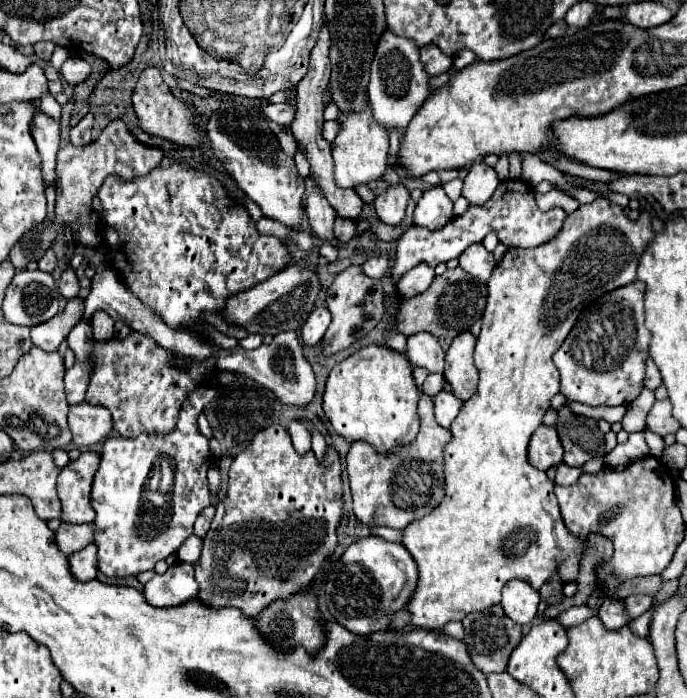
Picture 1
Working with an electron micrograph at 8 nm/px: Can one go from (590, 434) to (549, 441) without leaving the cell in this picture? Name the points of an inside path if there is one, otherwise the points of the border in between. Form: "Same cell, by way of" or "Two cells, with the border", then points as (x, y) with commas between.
Two cells, with the border (555, 426), (558, 430), (560, 441), (562, 441), (562, 445), (564, 446), (563, 463)

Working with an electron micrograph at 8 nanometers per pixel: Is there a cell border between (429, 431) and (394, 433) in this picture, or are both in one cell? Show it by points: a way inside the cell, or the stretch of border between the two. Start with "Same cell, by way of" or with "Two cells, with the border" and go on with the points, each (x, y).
Two cells, with the border (369, 445), (377, 452), (383, 454), (388, 454), (395, 448), (404, 448), (410, 445), (420, 432), (418, 405)

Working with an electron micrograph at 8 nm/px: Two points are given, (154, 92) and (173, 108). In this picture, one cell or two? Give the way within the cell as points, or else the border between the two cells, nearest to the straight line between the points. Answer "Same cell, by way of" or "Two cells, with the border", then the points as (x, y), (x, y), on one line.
Same cell, by way of (166, 97)

